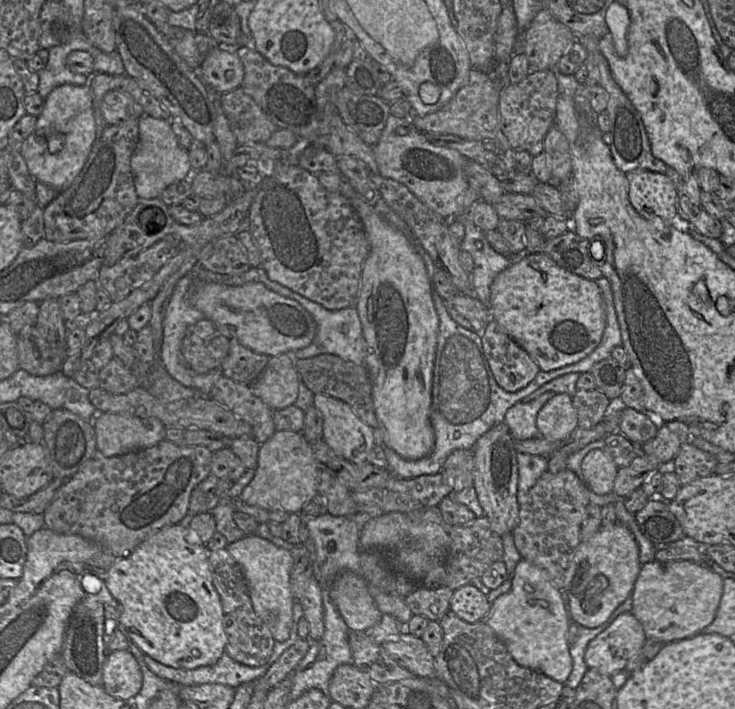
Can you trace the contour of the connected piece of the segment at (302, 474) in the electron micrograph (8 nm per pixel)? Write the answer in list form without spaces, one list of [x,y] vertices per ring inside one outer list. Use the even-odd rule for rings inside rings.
[[[276,431],[260,444],[254,477],[243,489],[239,501],[267,511],[280,510],[298,514],[318,494],[319,471],[312,448],[301,432]]]

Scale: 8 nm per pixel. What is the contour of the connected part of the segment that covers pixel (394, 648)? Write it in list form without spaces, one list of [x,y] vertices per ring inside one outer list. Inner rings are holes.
[[[410,633],[396,635],[392,640],[384,642],[383,648],[402,667],[417,677],[435,677],[435,657],[427,649],[424,641]]]

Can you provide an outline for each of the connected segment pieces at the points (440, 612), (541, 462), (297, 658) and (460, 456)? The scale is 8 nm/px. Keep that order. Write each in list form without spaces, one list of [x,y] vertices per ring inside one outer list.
[[[418,587],[404,598],[413,615],[422,615],[439,622],[450,610],[450,599],[454,590],[448,587]]]
[[[517,452],[519,505],[527,500],[528,492],[535,485],[540,476],[547,471],[548,456],[532,455]]]
[[[299,639],[286,649],[280,657],[271,665],[268,671],[258,680],[253,681],[254,690],[269,691],[284,680],[304,658],[310,648],[307,639]]]
[[[457,449],[451,452],[442,467],[442,472],[452,487],[459,492],[474,484],[474,453],[472,449]]]

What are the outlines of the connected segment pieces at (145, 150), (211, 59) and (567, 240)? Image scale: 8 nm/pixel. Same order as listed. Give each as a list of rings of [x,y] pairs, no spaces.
[[[143,115],[139,118],[138,127],[139,138],[131,158],[136,194],[139,200],[159,198],[168,186],[192,174],[189,151],[179,144],[170,120]]]
[[[215,46],[198,68],[203,83],[218,93],[241,86],[244,79],[244,67],[234,49]]]
[[[567,230],[560,236],[546,239],[543,253],[551,257],[560,267],[584,277],[596,280],[603,277],[602,271],[588,257],[590,239]]]

